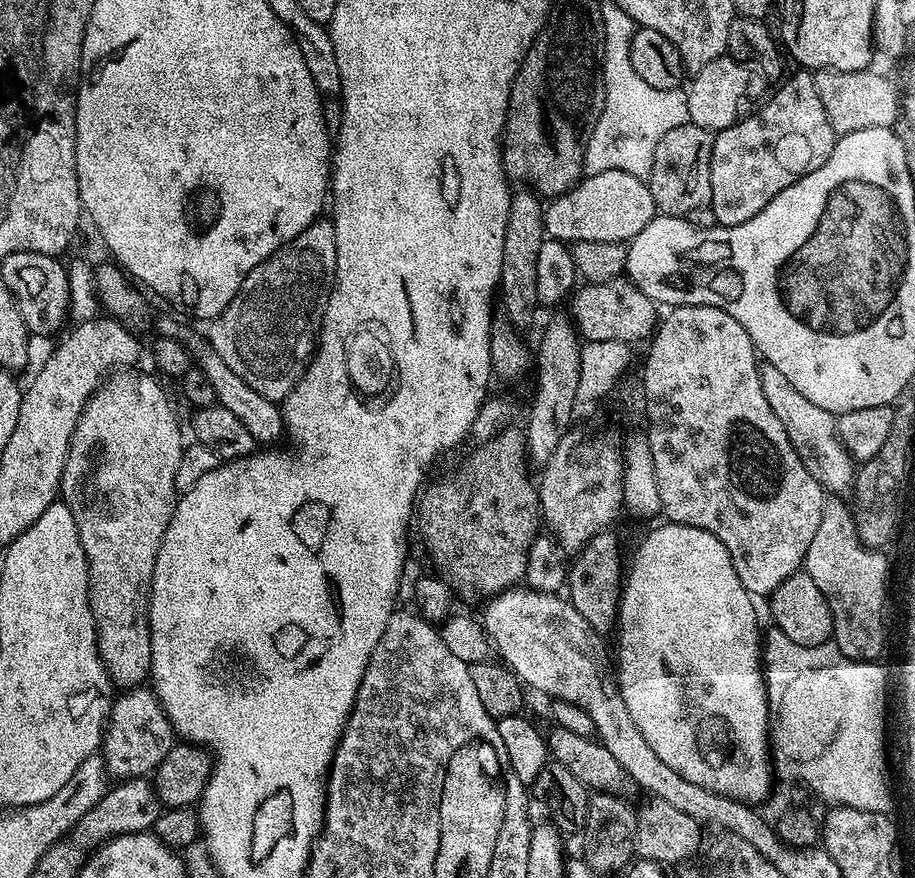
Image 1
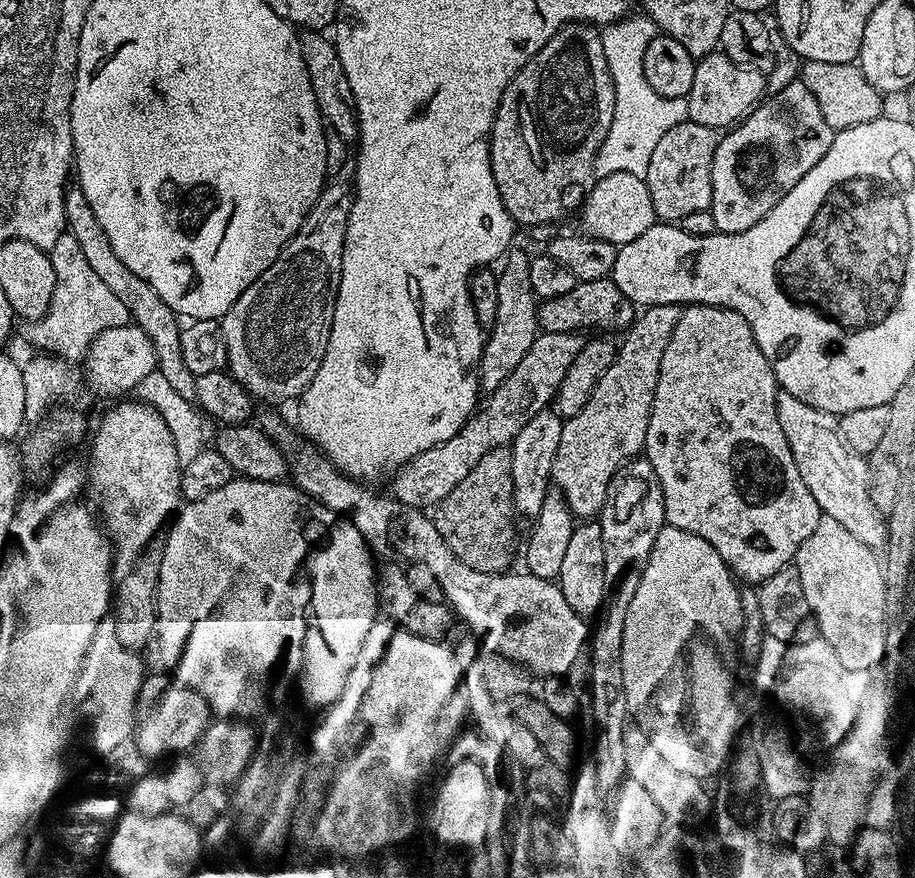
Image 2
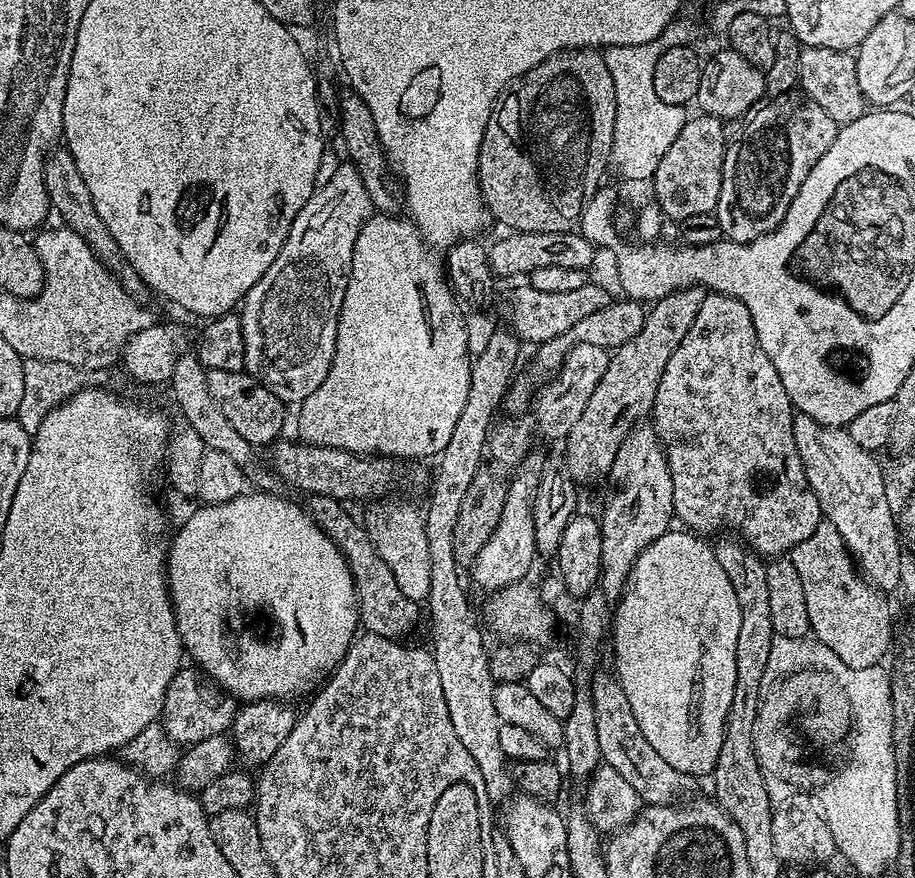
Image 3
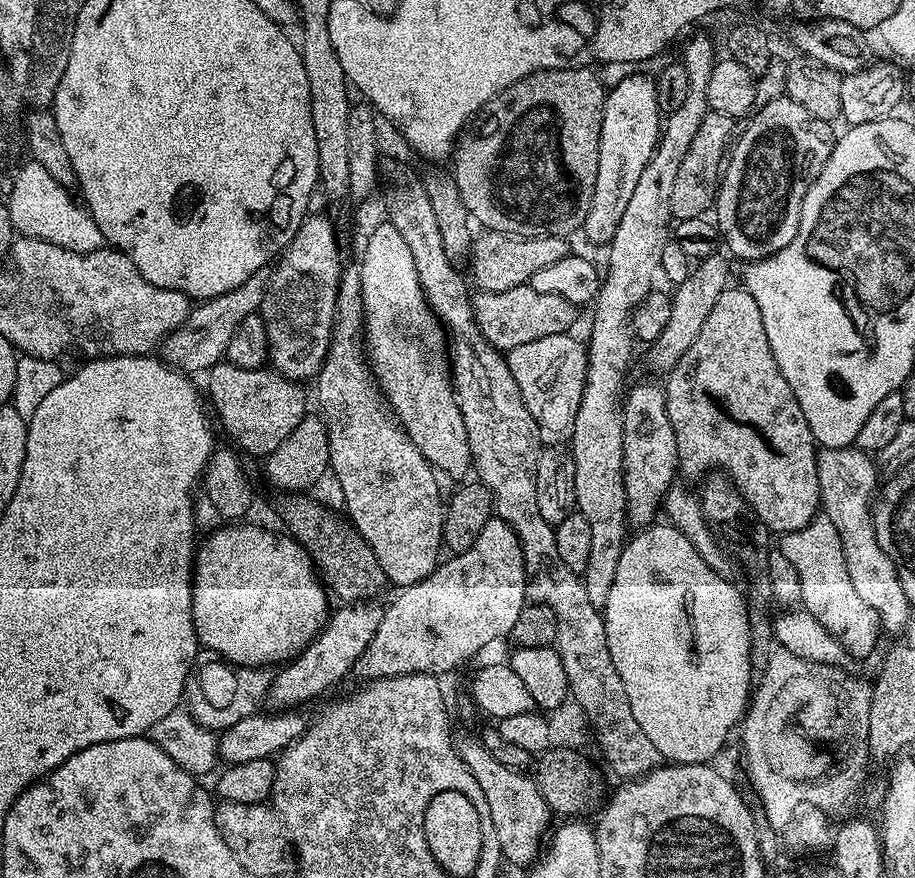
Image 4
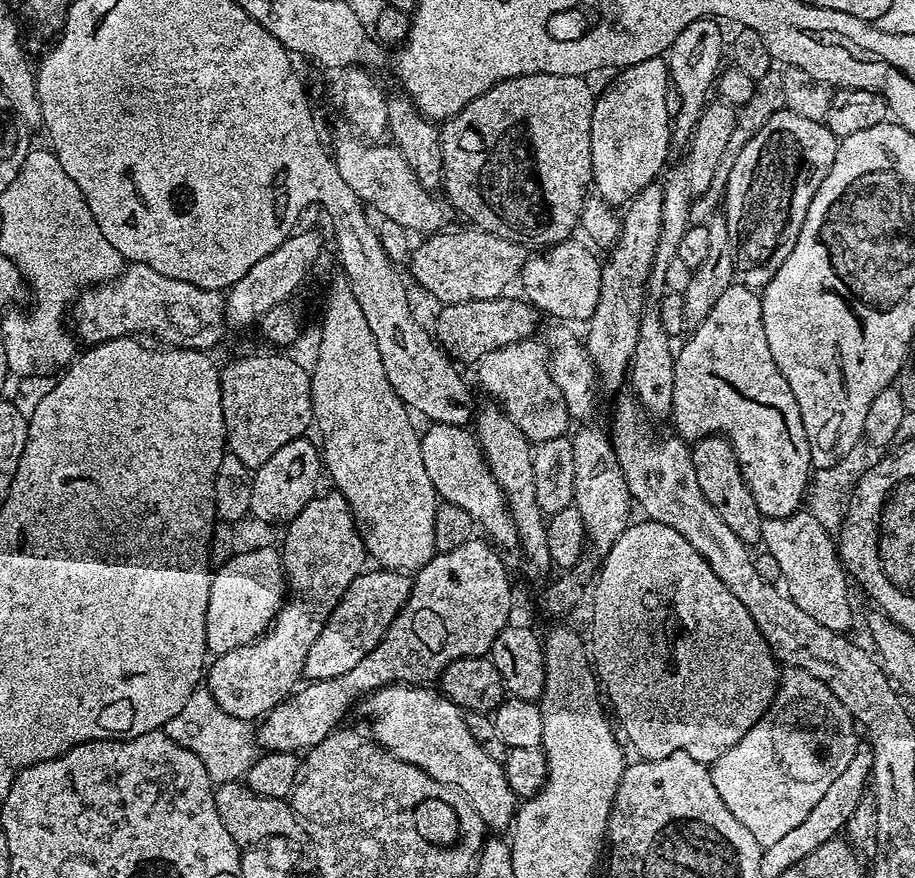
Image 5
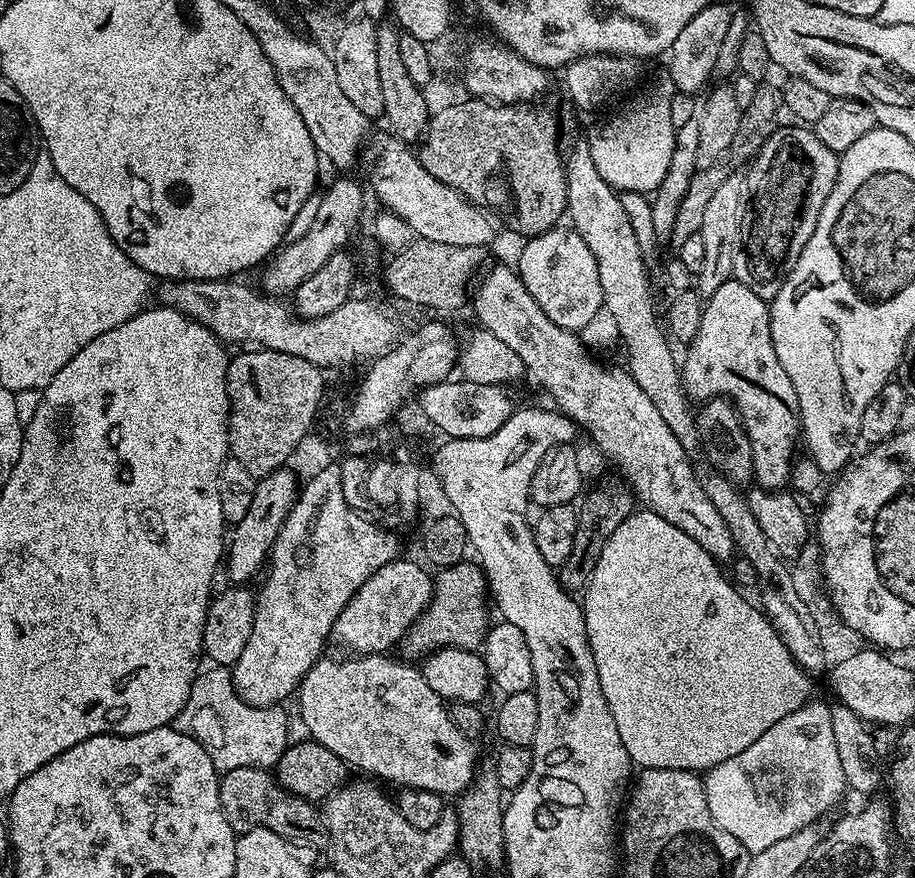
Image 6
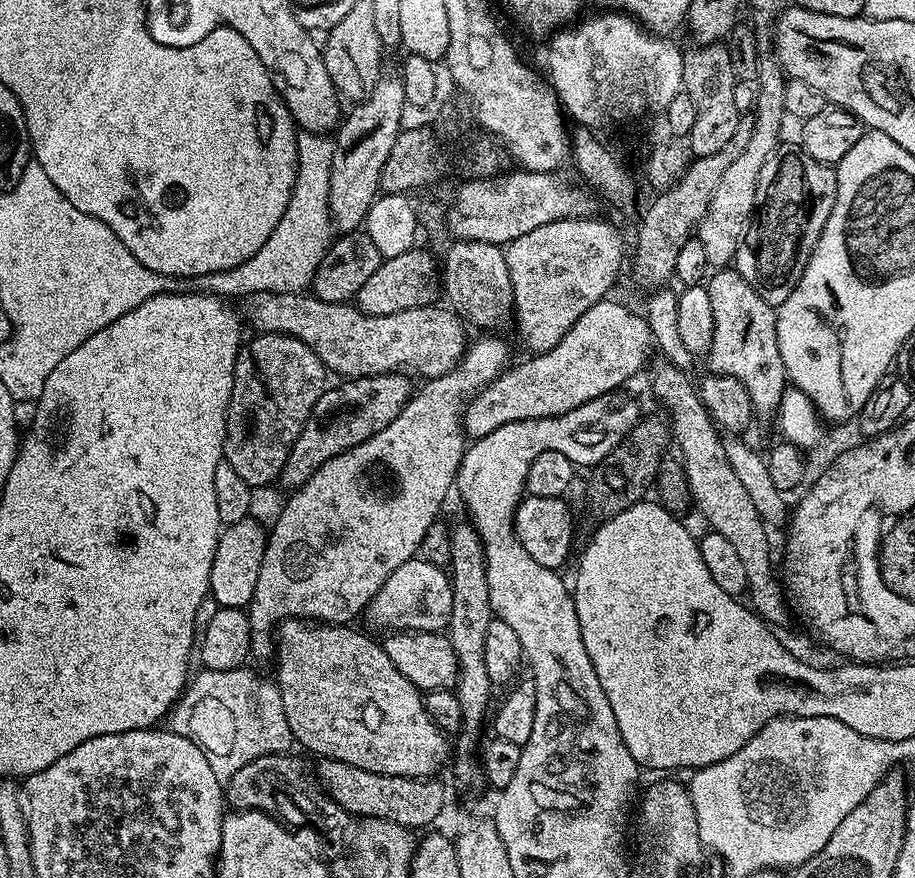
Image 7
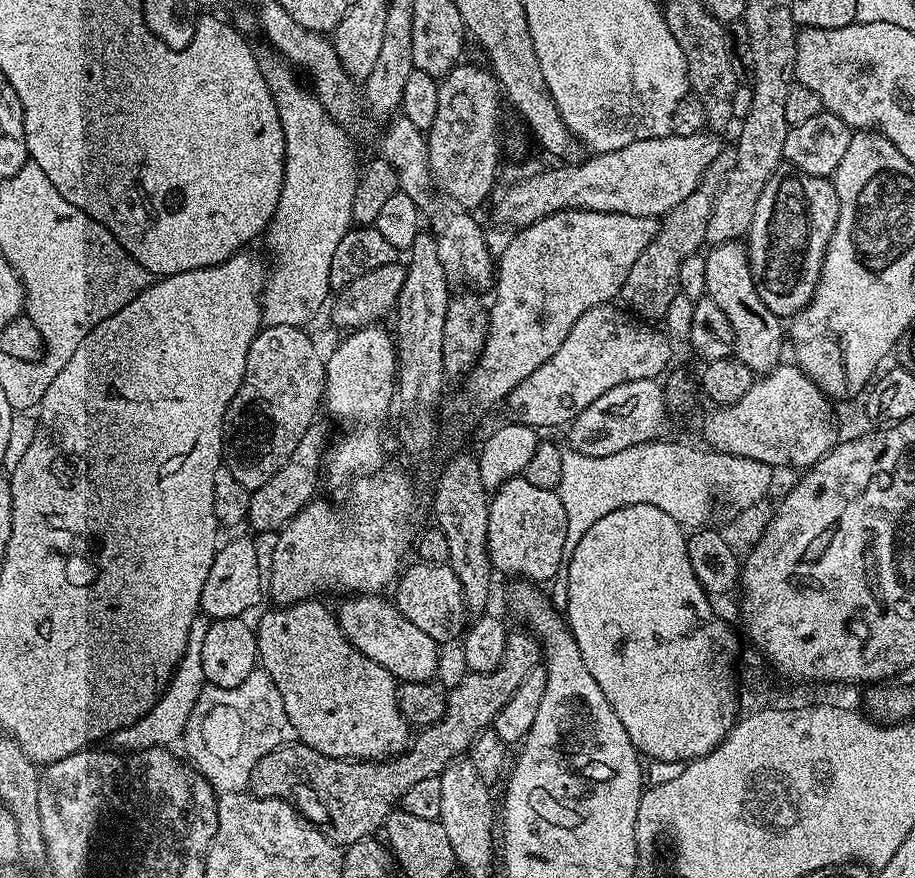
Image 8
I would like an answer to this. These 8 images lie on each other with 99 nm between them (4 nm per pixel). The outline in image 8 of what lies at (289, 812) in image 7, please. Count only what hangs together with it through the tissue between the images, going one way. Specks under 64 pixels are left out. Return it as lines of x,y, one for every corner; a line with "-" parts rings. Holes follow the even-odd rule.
527,630
509,631
506,638
506,654
502,654
499,666
489,672
468,672
456,685
451,685
446,714
442,714
438,722
421,727
417,731
420,733
417,736
415,733
414,739
399,756
386,760
339,760
326,754
318,754
318,750
305,744
293,742
278,750
270,750
266,758
258,758
258,762
252,768
248,788
253,796
278,798
292,804
307,820
317,825
320,831
327,832
328,839
335,844
347,846
367,836
376,836
383,829
389,814
401,803
407,792
418,786
418,782
424,781
425,778
441,776
446,766
471,753
474,742
483,732
489,731
495,725
496,716
502,710
502,706
506,706
506,702
514,698
518,686
522,686
526,679
526,674
541,667
541,664
542,649
539,640

